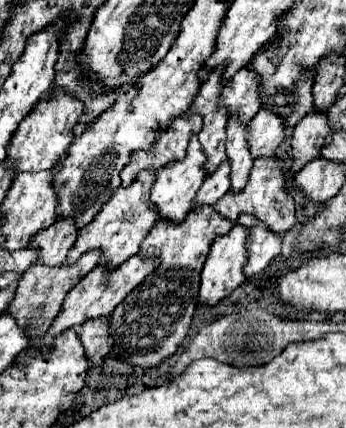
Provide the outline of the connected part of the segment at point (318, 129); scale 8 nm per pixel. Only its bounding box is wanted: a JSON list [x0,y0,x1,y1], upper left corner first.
[291,111,329,171]

